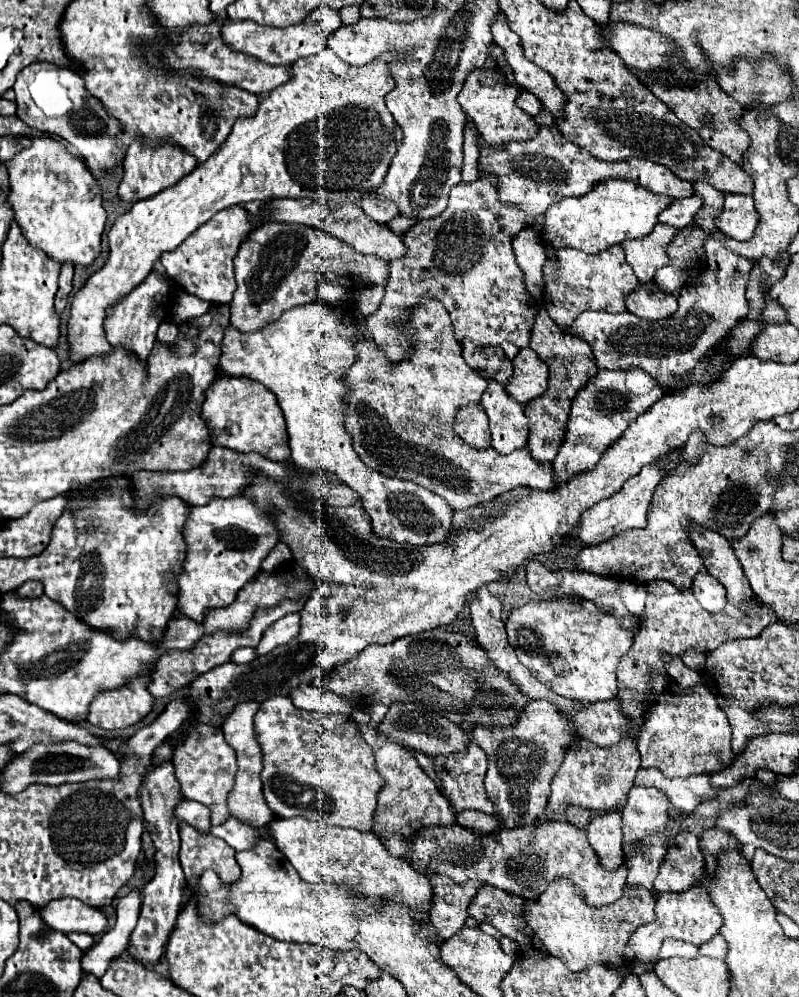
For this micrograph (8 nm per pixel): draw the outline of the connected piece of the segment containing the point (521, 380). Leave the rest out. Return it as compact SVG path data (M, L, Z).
M520 348L518 356L512 360L514 374L506 384L506 392L520 404L538 398L548 388L548 368L546 362L538 358L532 348Z

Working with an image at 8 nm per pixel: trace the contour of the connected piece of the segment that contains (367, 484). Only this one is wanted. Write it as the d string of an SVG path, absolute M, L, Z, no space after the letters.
M310 302L286 310L278 320L266 324L256 332L244 334L236 330L232 324L228 324L222 340L220 368L226 374L248 376L256 382L262 382L278 396L280 408L284 410L286 424L288 424L292 462L300 468L308 468L314 472L336 474L346 486L350 486L360 496L362 508L370 516L372 530L378 536L396 540L398 544L410 544L414 548L442 544L450 536L452 516L454 516L454 510L446 504L446 500L434 496L434 492L426 488L418 488L418 484L410 484L410 480L394 480L382 476L380 472L374 472L358 458L358 454L352 448L352 438L344 428L344 416L348 408L346 406L348 388L344 386L342 376L356 360L354 344L358 342L358 338L360 338L358 322L348 312L344 312L342 308L328 308L328 304L324 302Z

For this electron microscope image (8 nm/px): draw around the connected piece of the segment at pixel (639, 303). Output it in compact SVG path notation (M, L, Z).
M654 282L640 284L634 292L630 292L626 296L624 304L630 314L634 314L638 318L650 318L650 320L668 318L678 308L676 296L662 292Z

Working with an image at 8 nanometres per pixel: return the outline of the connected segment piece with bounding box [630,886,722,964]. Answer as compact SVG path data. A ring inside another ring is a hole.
M692 886L690 890L682 892L682 894L670 894L670 892L662 892L658 902L656 902L656 920L650 924L644 924L642 928L638 928L634 932L634 936L630 938L630 946L636 952L636 960L638 962L652 962L664 942L664 938L676 938L676 940L684 940L690 944L704 944L708 942L712 936L718 934L718 930L722 928L722 916L720 912L714 908L708 892L704 886Z

